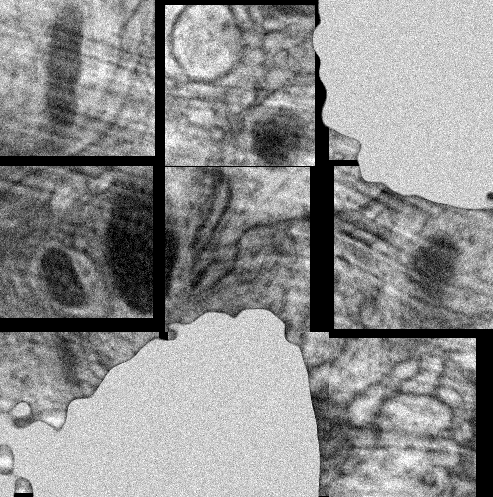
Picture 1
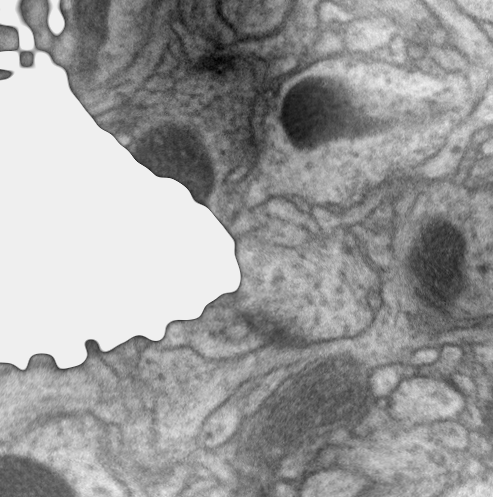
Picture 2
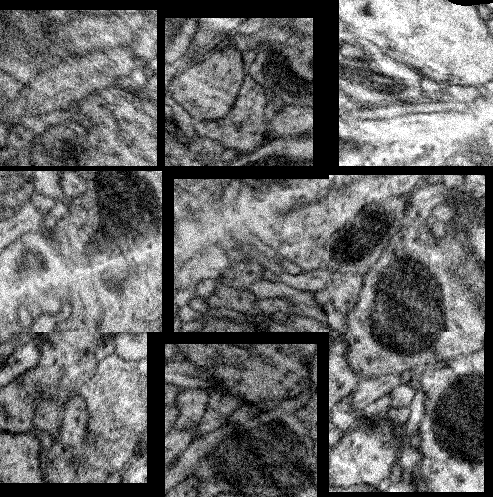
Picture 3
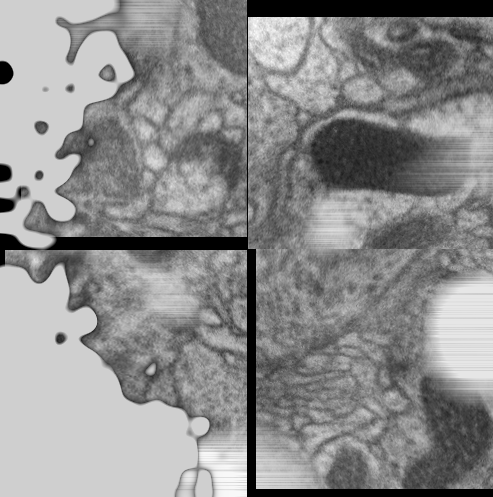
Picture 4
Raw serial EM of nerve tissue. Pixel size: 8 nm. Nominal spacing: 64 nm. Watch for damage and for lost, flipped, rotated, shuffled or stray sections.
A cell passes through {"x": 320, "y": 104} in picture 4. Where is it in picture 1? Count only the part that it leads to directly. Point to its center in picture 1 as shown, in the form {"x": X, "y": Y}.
{"x": 253, "y": 64}

